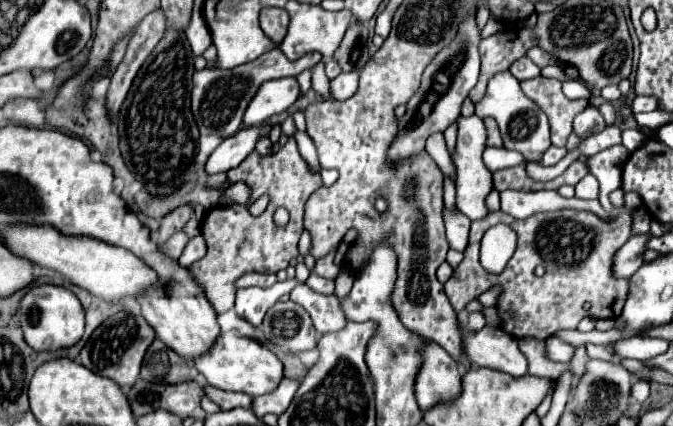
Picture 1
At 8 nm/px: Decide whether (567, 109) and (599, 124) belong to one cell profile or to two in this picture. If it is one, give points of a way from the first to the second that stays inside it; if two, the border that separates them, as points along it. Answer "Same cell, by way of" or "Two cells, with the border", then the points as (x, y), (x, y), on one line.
Two cells, with the border (574, 132), (573, 124), (575, 116), (577, 116), (577, 114), (580, 114), (588, 105), (592, 103)

